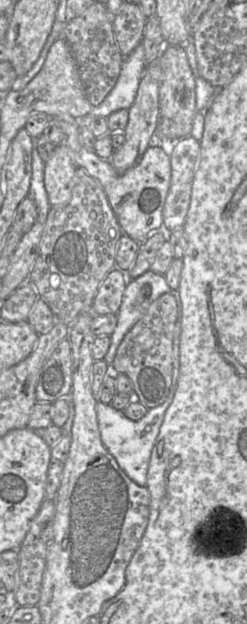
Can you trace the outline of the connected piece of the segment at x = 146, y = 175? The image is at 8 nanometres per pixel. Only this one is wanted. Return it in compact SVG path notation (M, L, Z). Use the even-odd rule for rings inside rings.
M70 115L51 118L59 120L63 131L61 144L69 149L76 166L83 168L101 184L123 234L127 234L138 243L143 243L150 234L157 230L163 230L163 207L171 180L170 156L164 149L158 146L149 146L138 164L119 173L109 159L100 158L95 151L89 151L83 146L79 134L80 121Z

